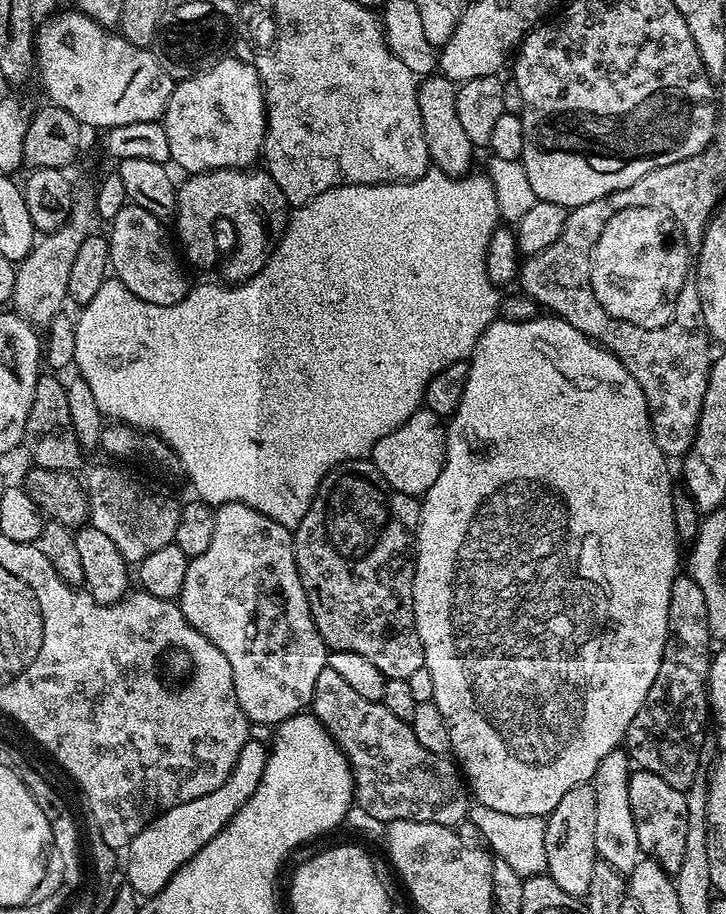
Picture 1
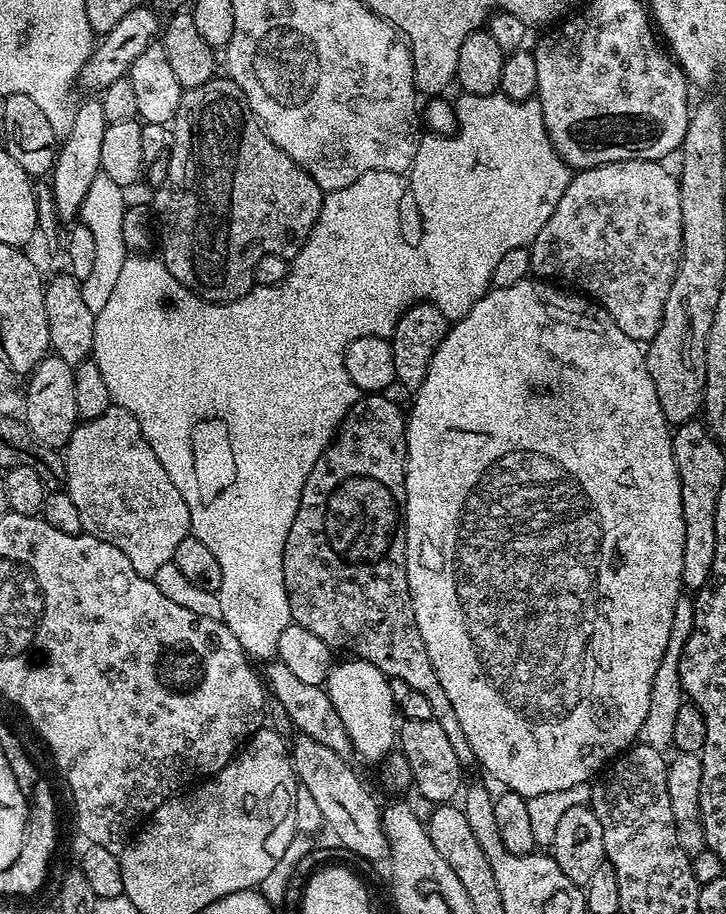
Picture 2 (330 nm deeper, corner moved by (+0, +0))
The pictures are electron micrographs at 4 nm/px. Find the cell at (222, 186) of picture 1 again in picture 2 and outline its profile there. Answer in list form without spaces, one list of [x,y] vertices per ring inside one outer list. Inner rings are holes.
[[[213,78],[202,86],[181,91],[178,110],[170,125],[166,182],[155,189],[150,208],[158,225],[158,244],[164,247],[166,270],[182,286],[204,300],[223,302],[245,296],[254,287],[254,266],[263,256],[291,258],[302,250],[325,198],[324,189],[264,133],[242,90],[231,78]]]

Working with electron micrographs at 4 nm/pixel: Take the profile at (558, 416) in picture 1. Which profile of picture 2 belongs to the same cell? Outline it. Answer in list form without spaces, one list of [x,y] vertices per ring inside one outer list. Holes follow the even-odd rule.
[[[529,278],[514,286],[492,288],[461,320],[455,321],[449,327],[434,358],[430,358],[430,366],[426,370],[422,386],[415,389],[413,396],[416,397],[412,400],[412,409],[409,407],[406,412],[404,437],[408,443],[408,460],[404,464],[404,537],[408,585],[412,595],[414,618],[418,622],[418,634],[422,634],[422,642],[426,642],[426,654],[430,654],[430,662],[438,674],[438,682],[442,682],[442,690],[446,690],[446,695],[450,697],[454,714],[458,714],[458,723],[466,734],[466,742],[470,742],[476,755],[476,764],[484,767],[498,783],[504,784],[500,786],[507,791],[517,792],[525,798],[550,794],[553,790],[570,790],[570,786],[587,784],[605,765],[616,760],[625,749],[637,743],[642,722],[646,722],[646,714],[650,711],[650,686],[654,682],[654,673],[657,672],[666,654],[666,646],[670,642],[670,622],[674,622],[674,606],[682,595],[682,545],[686,539],[686,522],[682,522],[682,490],[678,470],[674,466],[672,432],[668,420],[662,414],[658,390],[648,373],[644,353],[645,349],[638,341],[622,334],[622,330],[618,330],[618,322],[614,322],[614,318],[610,318],[608,311],[599,304],[583,295],[573,294],[555,283],[545,282],[540,278]]]

